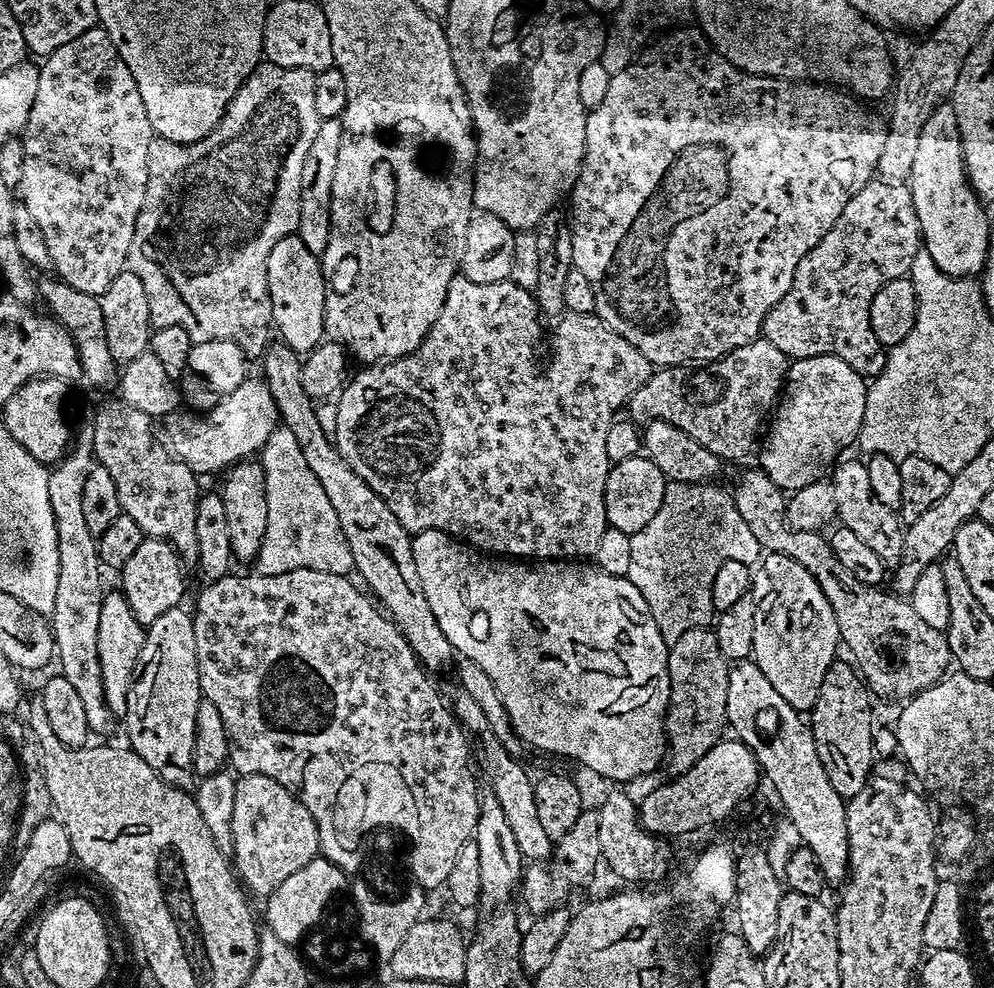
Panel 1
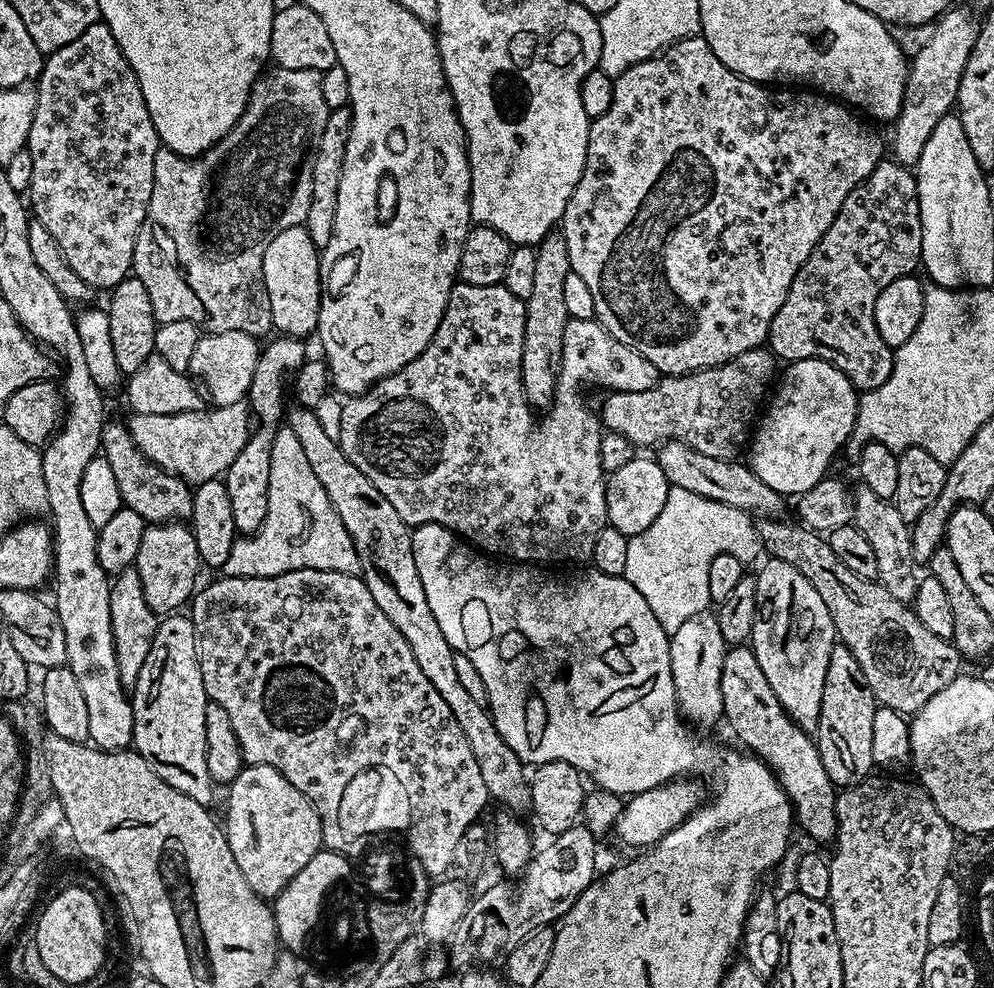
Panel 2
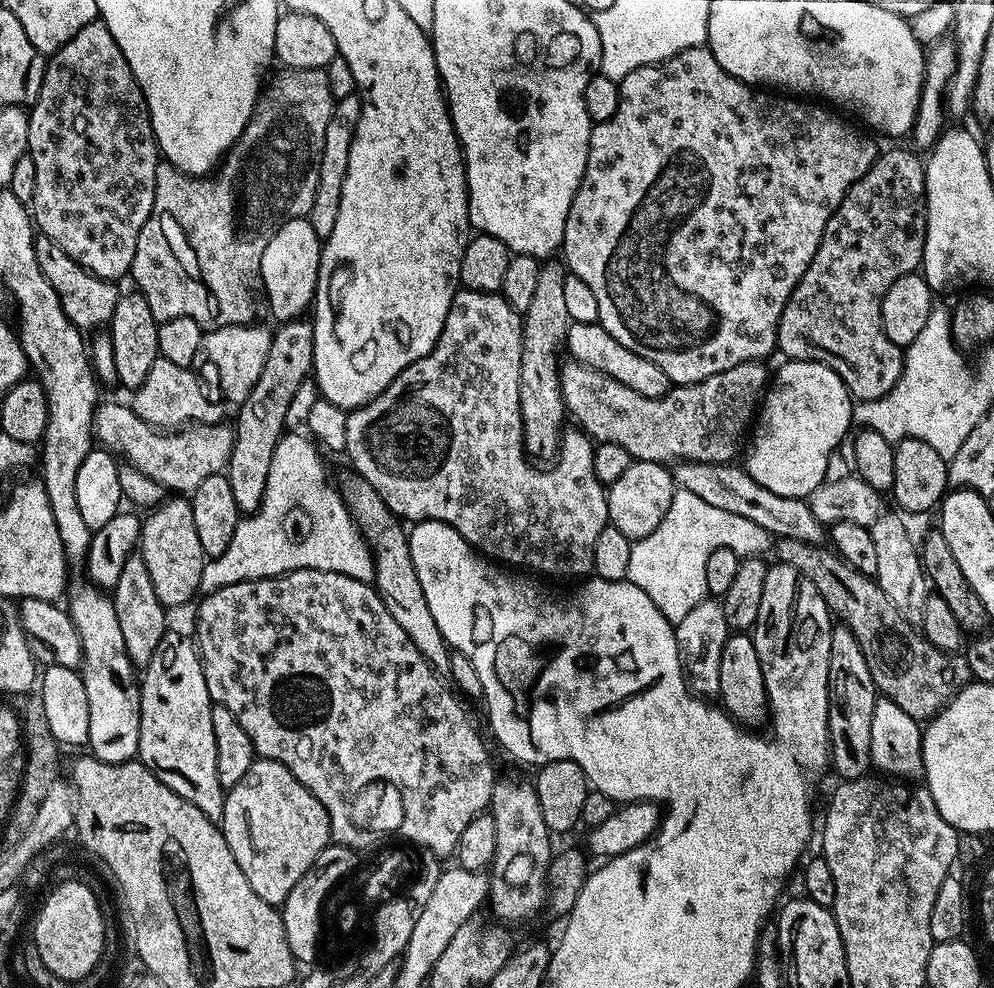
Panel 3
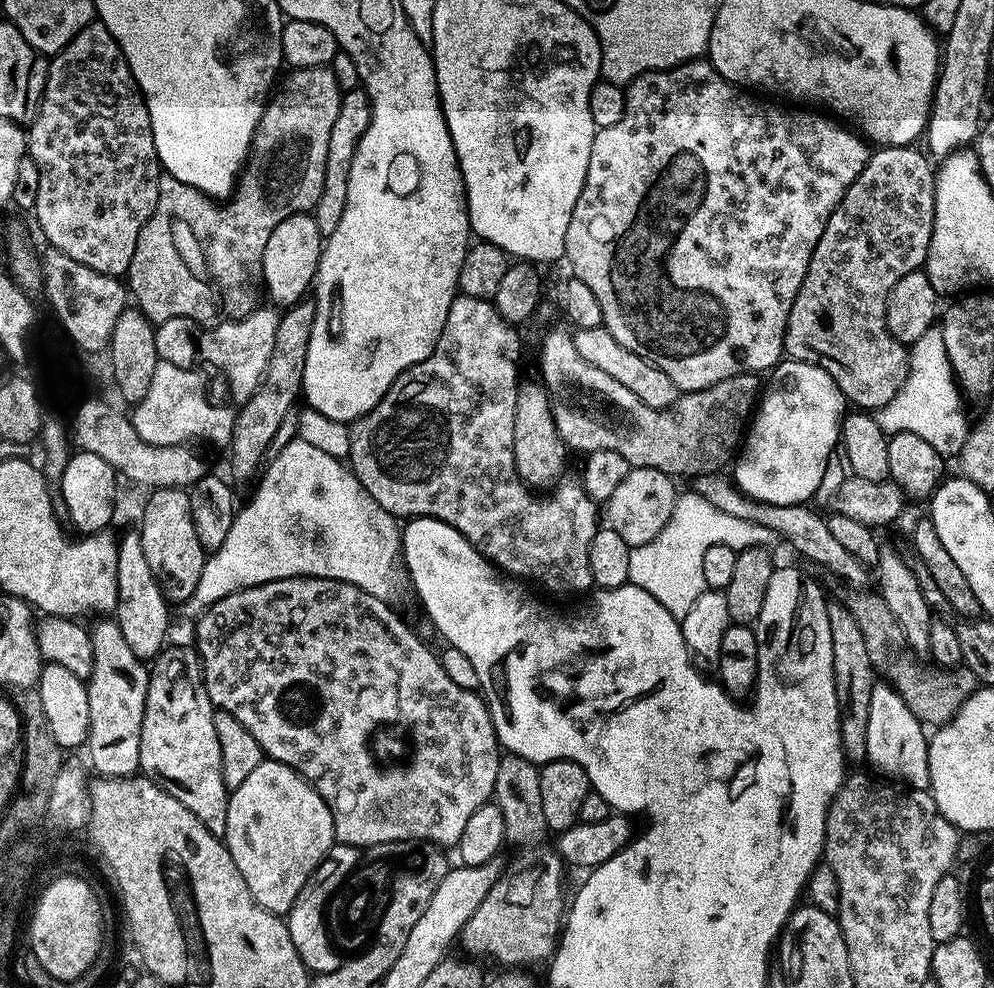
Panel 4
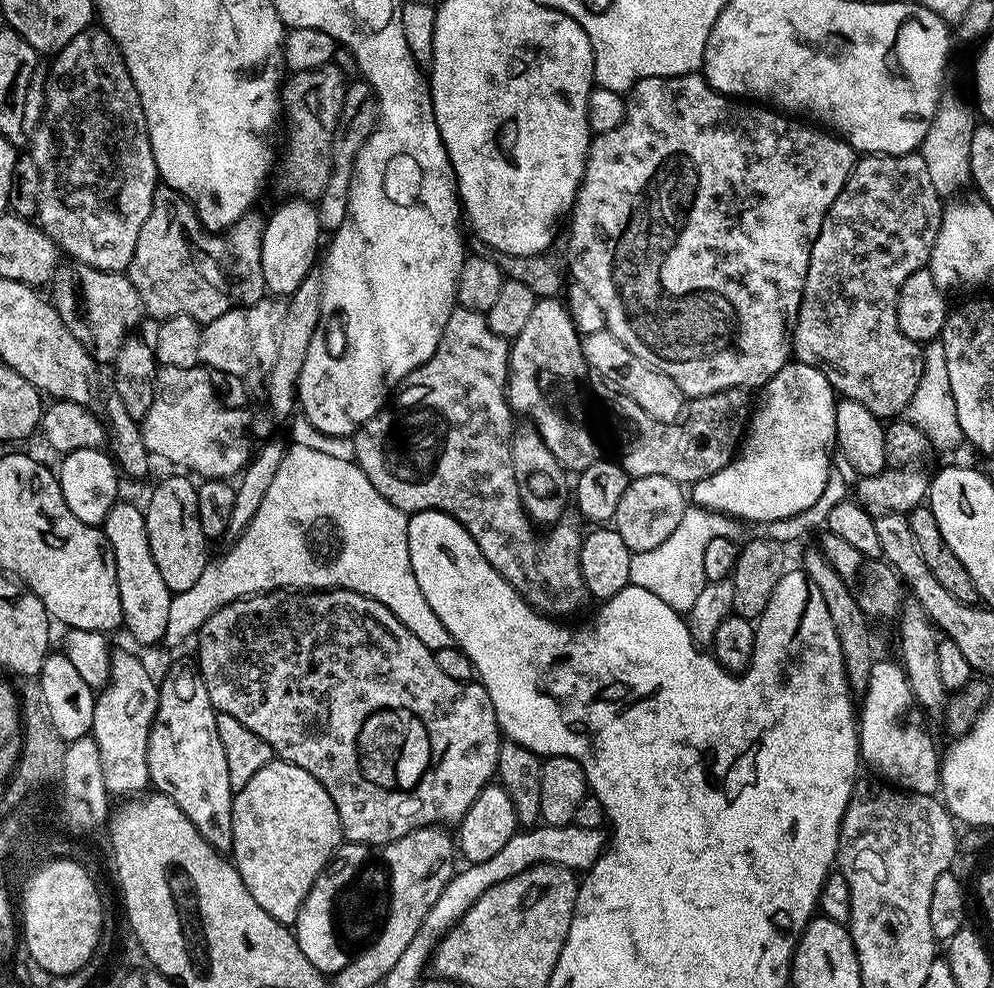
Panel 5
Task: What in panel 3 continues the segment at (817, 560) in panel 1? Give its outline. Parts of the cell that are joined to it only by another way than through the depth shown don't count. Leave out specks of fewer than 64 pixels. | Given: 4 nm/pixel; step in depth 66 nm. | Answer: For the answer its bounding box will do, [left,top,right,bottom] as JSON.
[774,538,973,720]

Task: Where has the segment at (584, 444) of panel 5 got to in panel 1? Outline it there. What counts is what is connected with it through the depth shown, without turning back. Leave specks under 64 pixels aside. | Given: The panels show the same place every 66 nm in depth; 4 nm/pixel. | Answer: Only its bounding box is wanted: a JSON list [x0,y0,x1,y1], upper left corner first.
[630,338,789,453]

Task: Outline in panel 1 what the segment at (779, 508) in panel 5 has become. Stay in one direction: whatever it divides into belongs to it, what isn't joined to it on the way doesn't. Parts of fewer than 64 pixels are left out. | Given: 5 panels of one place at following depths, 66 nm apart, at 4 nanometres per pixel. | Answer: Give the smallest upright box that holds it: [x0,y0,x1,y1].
[759,356,867,490]

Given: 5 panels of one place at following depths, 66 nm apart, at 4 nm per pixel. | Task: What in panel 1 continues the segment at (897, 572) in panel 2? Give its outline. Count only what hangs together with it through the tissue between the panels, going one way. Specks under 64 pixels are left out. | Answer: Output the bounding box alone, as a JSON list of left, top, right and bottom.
[830,459,905,566]

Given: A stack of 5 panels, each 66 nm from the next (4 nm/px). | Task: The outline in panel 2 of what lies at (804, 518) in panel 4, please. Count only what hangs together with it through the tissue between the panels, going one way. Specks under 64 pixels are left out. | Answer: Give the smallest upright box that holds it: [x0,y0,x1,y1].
[654,440,786,518]

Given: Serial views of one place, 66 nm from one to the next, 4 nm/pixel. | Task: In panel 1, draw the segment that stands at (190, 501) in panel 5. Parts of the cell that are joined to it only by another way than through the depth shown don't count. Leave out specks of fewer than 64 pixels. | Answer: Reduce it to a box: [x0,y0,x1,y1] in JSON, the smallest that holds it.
[119,538,185,625]

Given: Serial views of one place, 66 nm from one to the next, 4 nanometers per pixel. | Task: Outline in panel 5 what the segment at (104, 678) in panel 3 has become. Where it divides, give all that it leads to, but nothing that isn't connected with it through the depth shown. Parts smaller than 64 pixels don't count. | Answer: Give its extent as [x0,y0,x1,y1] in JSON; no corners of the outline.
[90,651,159,798]

